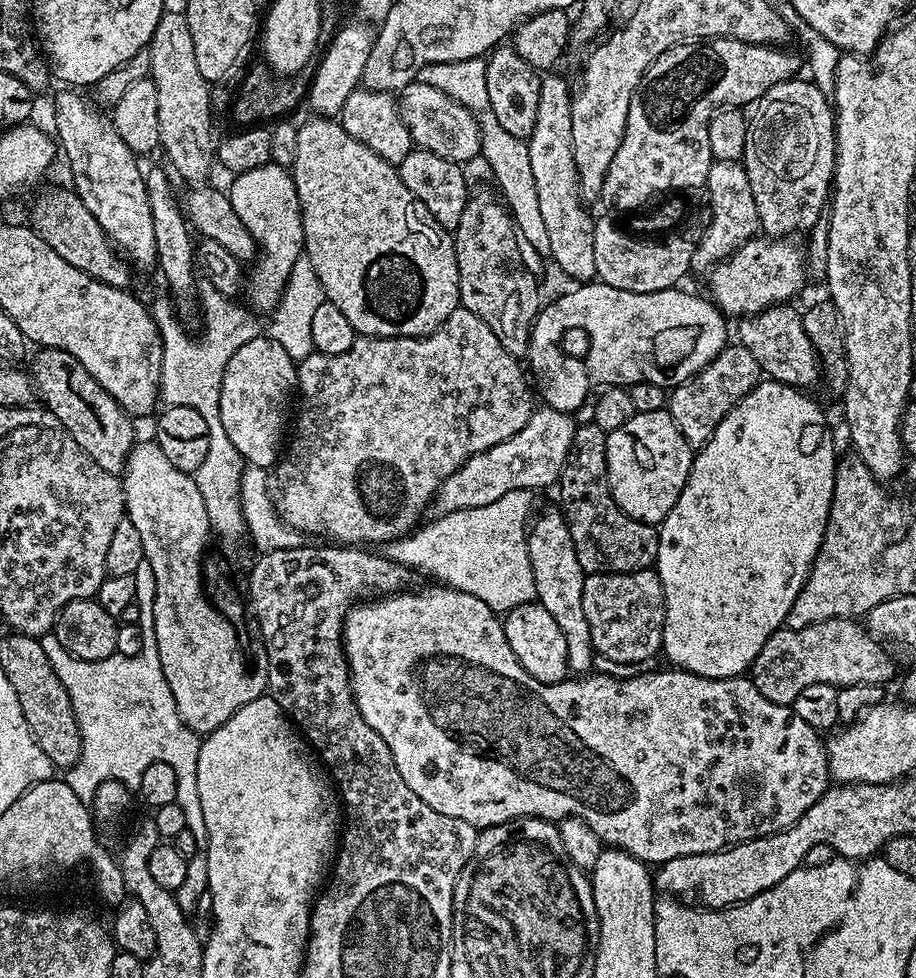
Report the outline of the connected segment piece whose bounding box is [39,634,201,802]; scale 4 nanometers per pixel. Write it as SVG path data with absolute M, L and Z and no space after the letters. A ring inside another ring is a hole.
M54 634L39 637L39 642L42 650L46 650L46 658L50 658L50 666L54 666L54 674L58 674L58 682L70 694L80 727L80 760L66 776L66 783L80 800L91 801L96 788L107 780L116 780L129 790L139 789L142 770L150 762L164 762L168 752L172 752L172 760L184 760L188 756L192 760L192 776L198 778L201 743L181 723L174 696L162 674L162 662L158 662L151 647L145 646L133 656L117 654L101 660L80 660L70 655Z

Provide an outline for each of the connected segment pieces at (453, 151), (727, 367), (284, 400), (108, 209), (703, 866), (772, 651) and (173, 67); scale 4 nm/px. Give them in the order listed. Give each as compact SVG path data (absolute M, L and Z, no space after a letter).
M413 82L399 93L398 102L412 139L419 147L457 162L481 155L481 133L478 131L477 117L454 97L448 97L433 85Z
M736 342L731 346L726 346L713 360L700 369L695 376L691 376L688 380L682 381L671 389L670 395L666 400L666 411L672 416L672 420L680 427L680 432L684 435L689 445L699 446L707 442L714 434L714 430L718 426L718 422L722 422L722 418L744 397L747 392L756 384L760 383L762 373L758 362L754 358L754 354L750 354L750 350L746 350L744 345Z
M261 334L246 342L226 366L220 391L220 417L222 436L225 441L229 440L231 450L241 455L245 465L268 470L279 458L280 447L284 444L284 431L288 428L288 395L298 388L298 364L283 349L279 339L267 340L266 336Z
M60 91L64 92L56 96L54 136L62 149L62 156L68 159L69 170L72 171L71 187L78 194L78 198L82 198L86 210L94 214L98 226L102 226L113 244L125 253L130 252L138 260L155 261L157 254L153 219L142 165L136 161L139 160L137 153L132 152L126 142L122 142L122 134L118 134L111 115L95 108L80 93L83 91Z
M793 824L791 828L783 828L773 836L762 836L759 840L734 844L719 852L703 852L667 860L655 869L655 887L664 891L661 893L683 898L688 902L699 902L708 910L727 910L742 904L752 896L782 882L786 874L800 867L796 860L804 864L809 859L809 855L804 852L804 824L798 825L800 828Z
M855 619L827 620L802 630L794 630L787 626L780 628L768 639L766 646L762 646L762 650L756 655L756 660L750 669L752 685L756 687L758 694L762 694L762 698L766 698L775 704L790 706L798 698L798 694L802 694L802 690L806 690L806 686L818 686L818 682L826 682L837 686L857 684L858 682L884 684L887 681L890 666L878 648L880 646L877 641L872 638L868 639L869 641L866 640L867 635L856 624Z
M165 11L154 30L147 56L149 62L152 63L150 78L158 90L160 148L162 152L165 152L171 164L169 164L169 167L172 170L174 168L175 172L186 183L198 186L207 180L215 159L214 137L212 138L212 112L208 109L208 88L210 88L210 84L209 81L202 78L202 70L198 70L198 61L194 59L194 38L190 38L188 18L183 11Z

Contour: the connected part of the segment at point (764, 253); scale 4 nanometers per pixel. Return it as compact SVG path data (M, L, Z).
M753 238L711 269L712 296L725 317L752 318L757 313L787 305L804 284L804 256L792 238Z

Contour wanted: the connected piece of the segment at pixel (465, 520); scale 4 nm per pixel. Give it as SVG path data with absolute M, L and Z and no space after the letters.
M516 489L503 494L502 498L488 506L460 509L445 516L437 516L431 521L433 524L428 524L425 528L418 529L413 536L404 536L397 544L390 545L386 552L387 559L405 569L417 568L418 571L433 576L436 579L433 581L441 585L474 594L474 598L482 598L482 602L486 602L486 606L490 606L497 614L506 614L511 608L531 604L536 600L534 574L528 553L528 515L532 512L532 498L534 496L531 491Z

